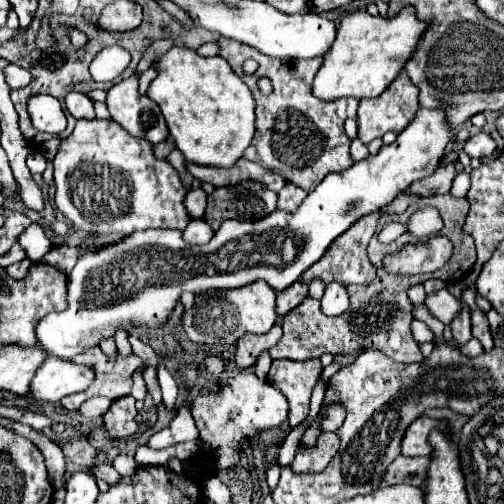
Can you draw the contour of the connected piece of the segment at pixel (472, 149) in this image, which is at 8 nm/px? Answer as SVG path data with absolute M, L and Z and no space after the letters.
M477 133L473 135L471 139L467 139L463 151L469 155L469 157L487 157L495 151L495 141L487 135L487 133Z

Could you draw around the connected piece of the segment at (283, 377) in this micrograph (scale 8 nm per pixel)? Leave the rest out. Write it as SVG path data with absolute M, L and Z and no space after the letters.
M277 359L271 365L267 381L277 387L289 403L289 426L301 424L309 414L310 399L315 383L321 375L319 359L307 361L287 361Z

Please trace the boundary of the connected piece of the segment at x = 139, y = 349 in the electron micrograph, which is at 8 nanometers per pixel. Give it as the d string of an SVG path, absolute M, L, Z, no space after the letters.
M130 332L128 334L128 340L132 347L133 353L139 356L145 367L157 367L158 365L158 358L153 351L153 349L143 343L134 333Z

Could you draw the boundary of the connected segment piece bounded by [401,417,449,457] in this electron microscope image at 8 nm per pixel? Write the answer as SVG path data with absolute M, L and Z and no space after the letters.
M419 417L415 419L403 437L401 443L401 455L405 457L417 457L417 455L429 455L431 453L431 445L427 443L427 437L431 433L431 429L449 429L447 421L437 421L437 419L429 419L429 417Z

